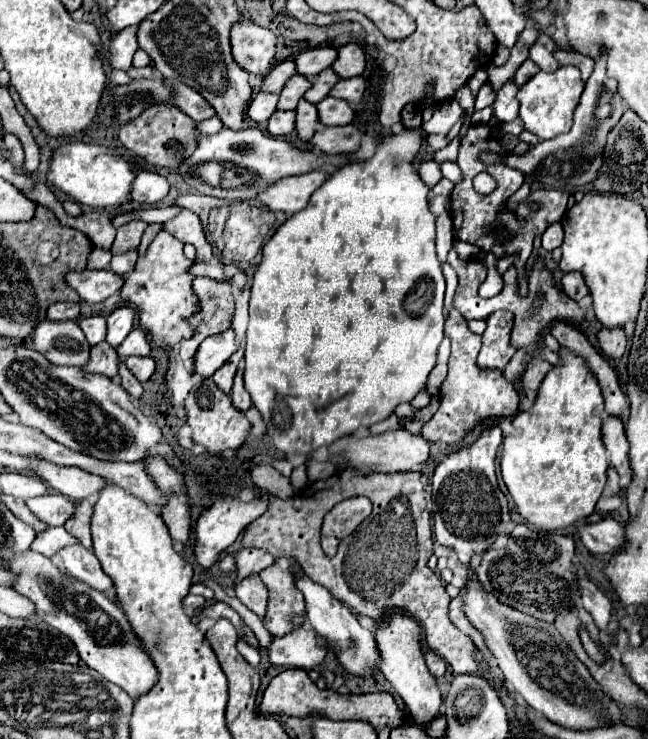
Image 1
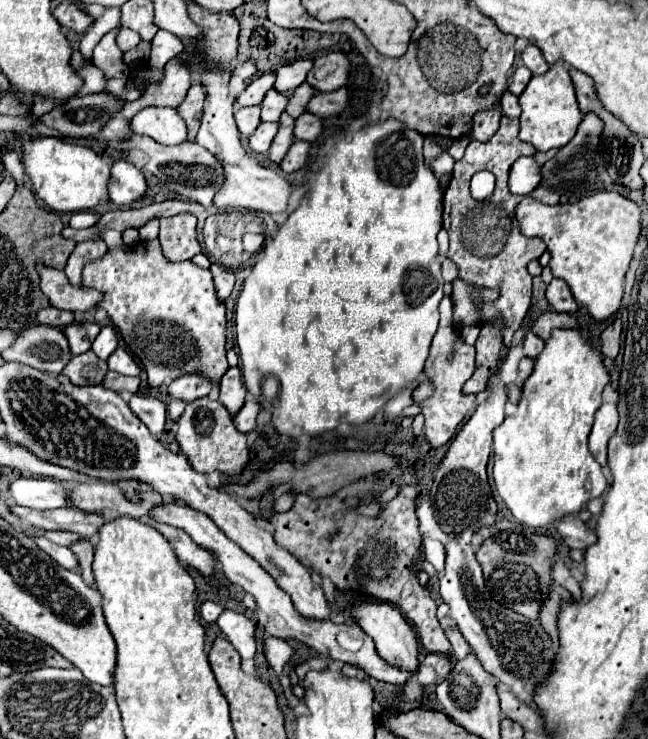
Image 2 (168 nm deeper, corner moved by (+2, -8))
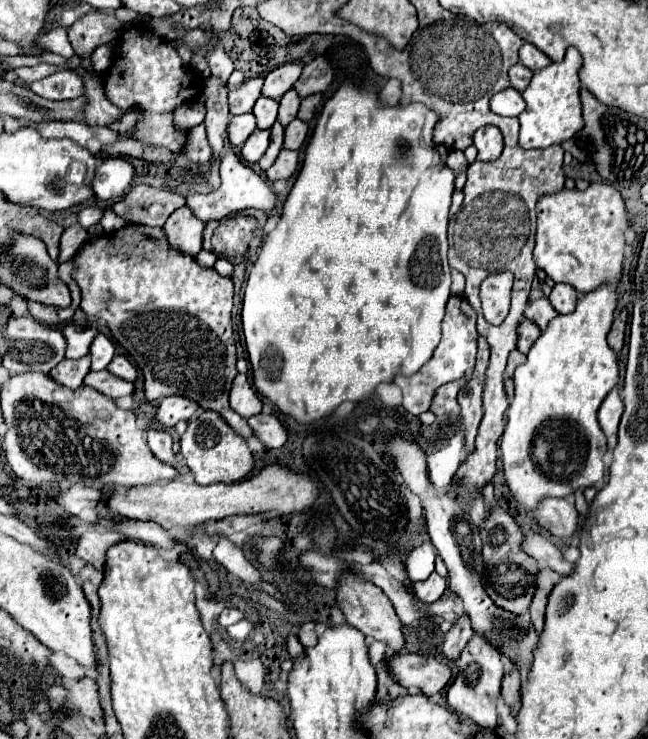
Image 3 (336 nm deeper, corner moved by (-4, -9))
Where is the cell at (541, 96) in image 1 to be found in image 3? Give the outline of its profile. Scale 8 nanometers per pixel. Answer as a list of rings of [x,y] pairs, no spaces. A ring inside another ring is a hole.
[[[524,43],[520,49],[520,61],[528,69],[536,71],[530,85],[522,91],[522,97],[526,101],[526,109],[518,115],[518,121],[520,121],[518,143],[520,143],[520,147],[522,149],[540,147],[542,149],[542,147],[550,147],[554,143],[562,143],[562,141],[570,139],[584,125],[582,109],[580,109],[580,79],[578,79],[578,71],[582,67],[582,57],[580,57],[578,49],[568,47],[564,59],[558,63],[552,63],[540,49],[536,49],[530,43]]]

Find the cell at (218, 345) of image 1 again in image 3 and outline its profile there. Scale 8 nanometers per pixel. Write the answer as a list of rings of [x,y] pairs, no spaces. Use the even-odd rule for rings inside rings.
[[[172,395],[162,399],[162,403],[158,405],[154,423],[158,425],[158,429],[172,429],[178,421],[188,421],[196,409],[198,405],[194,401],[180,395]]]

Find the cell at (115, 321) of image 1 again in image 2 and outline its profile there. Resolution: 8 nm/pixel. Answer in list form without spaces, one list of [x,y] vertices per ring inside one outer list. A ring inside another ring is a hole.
[[[104,326],[104,328],[100,330],[100,334],[98,334],[98,338],[94,340],[92,350],[94,350],[94,354],[96,354],[98,358],[106,360],[106,358],[116,350],[116,346],[118,346],[116,330],[114,330],[112,326]]]

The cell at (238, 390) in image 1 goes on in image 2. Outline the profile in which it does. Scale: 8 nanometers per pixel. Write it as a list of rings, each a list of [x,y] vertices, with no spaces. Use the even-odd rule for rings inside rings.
[[[246,400],[244,406],[240,408],[240,412],[234,416],[234,424],[240,432],[248,434],[254,430],[256,426],[256,416],[258,416],[258,410],[260,410],[260,404],[254,402],[254,400]]]

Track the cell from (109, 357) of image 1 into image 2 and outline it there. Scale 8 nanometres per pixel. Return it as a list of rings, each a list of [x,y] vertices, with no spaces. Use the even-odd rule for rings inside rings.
[[[88,350],[80,356],[74,356],[62,374],[66,374],[72,380],[72,384],[84,386],[84,384],[102,384],[106,372],[108,372],[106,360],[100,360],[92,350]]]

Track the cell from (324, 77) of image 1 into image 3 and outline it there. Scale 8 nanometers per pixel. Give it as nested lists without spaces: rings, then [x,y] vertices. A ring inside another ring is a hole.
[[[294,89],[286,91],[286,93],[282,95],[282,99],[280,99],[278,123],[282,123],[282,125],[286,127],[292,119],[296,119],[298,109],[300,109],[300,97],[298,97],[298,93],[294,93]]]

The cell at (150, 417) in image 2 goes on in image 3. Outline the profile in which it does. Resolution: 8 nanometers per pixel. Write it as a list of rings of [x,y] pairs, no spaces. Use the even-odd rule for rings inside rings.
[[[152,427],[152,429],[148,431],[148,445],[150,445],[150,451],[152,451],[156,457],[160,457],[160,461],[166,461],[166,463],[174,465],[174,467],[178,469],[180,477],[188,473],[188,467],[184,467],[184,465],[180,465],[180,463],[176,461],[176,455],[174,455],[174,451],[172,451],[172,435],[170,435],[168,431],[160,431],[160,429],[154,429],[154,427]]]

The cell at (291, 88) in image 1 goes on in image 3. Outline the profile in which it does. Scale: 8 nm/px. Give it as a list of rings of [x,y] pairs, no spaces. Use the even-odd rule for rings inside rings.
[[[260,97],[260,99],[254,103],[252,113],[254,113],[254,117],[256,117],[256,127],[258,127],[258,129],[270,129],[272,123],[276,121],[276,115],[278,115],[278,101]]]

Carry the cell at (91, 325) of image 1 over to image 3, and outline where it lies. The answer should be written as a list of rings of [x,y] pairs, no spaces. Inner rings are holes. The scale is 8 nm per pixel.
[[[68,323],[66,327],[62,327],[62,335],[66,337],[66,357],[80,359],[88,355],[90,343],[96,337],[96,333],[98,331],[94,327],[80,327],[74,323]]]

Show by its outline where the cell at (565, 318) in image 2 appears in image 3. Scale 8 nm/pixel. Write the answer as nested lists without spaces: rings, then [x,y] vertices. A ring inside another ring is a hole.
[[[540,297],[540,299],[530,299],[530,301],[528,301],[528,305],[526,305],[526,309],[524,309],[524,315],[526,315],[530,321],[534,321],[540,329],[546,329],[546,323],[548,323],[554,315],[558,315],[558,313],[554,311],[554,307],[550,305],[548,299]]]

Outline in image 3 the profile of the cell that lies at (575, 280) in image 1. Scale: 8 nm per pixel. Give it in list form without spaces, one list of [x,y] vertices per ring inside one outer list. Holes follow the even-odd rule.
[[[558,283],[558,285],[554,285],[548,299],[558,313],[572,313],[574,307],[576,307],[576,301],[578,301],[578,293],[572,285]]]

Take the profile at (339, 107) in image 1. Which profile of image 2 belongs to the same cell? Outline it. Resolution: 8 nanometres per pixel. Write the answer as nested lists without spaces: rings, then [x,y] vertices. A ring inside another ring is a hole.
[[[304,112],[304,116],[296,118],[296,128],[294,136],[296,140],[306,140],[306,142],[316,142],[324,136],[324,120],[320,116],[312,116],[310,112]]]

